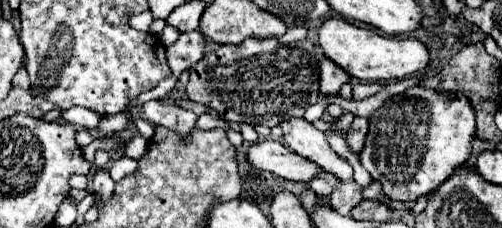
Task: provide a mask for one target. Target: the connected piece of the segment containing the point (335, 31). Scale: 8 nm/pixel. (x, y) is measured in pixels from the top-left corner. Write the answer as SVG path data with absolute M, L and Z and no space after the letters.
M329 18L319 28L319 46L323 54L343 68L349 76L361 82L389 82L403 80L415 72L421 72L429 64L427 48L415 38L393 38L393 36L379 36L369 28L359 28L343 18Z

